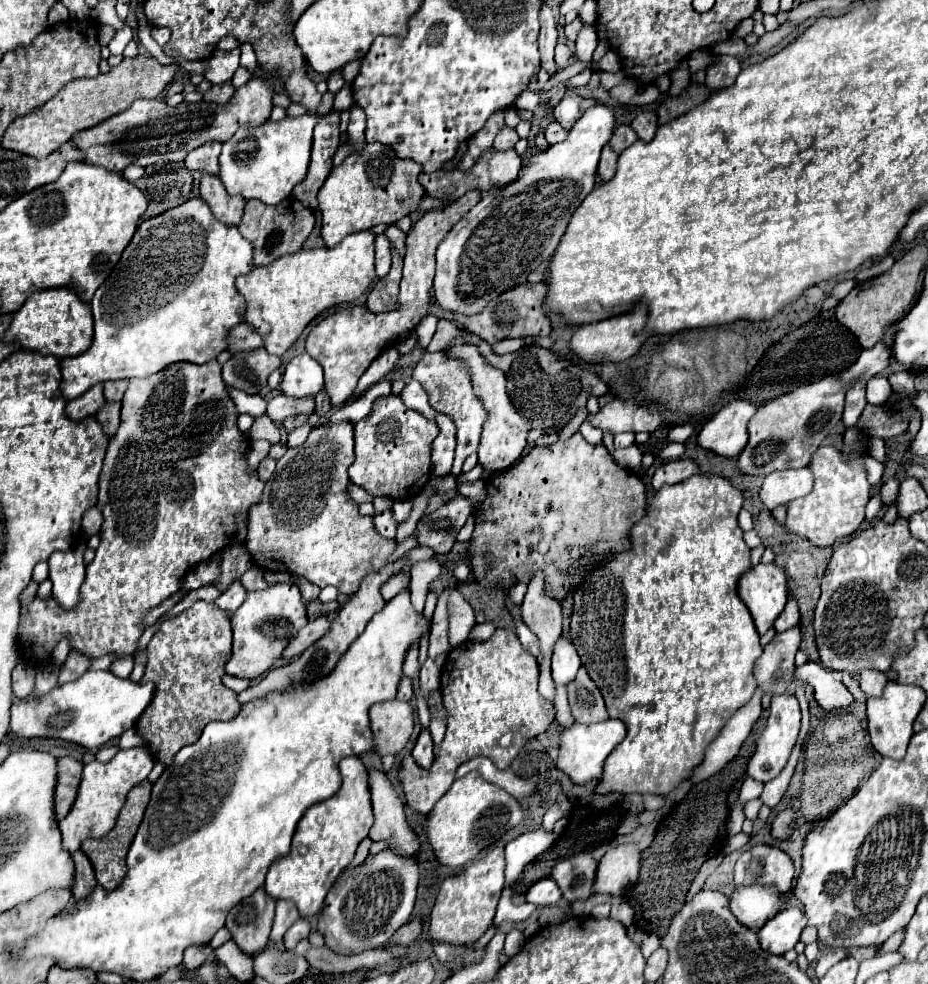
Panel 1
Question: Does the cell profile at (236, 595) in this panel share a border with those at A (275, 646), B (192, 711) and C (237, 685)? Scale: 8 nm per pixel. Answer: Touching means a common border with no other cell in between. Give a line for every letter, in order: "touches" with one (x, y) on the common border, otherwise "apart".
A: touches (239, 605)
B: touches (221, 608)
C: apart

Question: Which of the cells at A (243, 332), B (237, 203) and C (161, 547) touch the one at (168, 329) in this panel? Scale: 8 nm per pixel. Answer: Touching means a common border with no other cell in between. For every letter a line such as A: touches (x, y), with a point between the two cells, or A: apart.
A: touches (228, 332)
B: touches (214, 214)
C: touches (169, 365)

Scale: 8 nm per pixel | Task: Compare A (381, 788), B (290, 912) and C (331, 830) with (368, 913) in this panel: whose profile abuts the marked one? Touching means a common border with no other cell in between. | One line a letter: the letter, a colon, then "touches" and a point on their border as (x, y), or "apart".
A: touches (401, 853)
B: apart
C: touches (328, 891)

